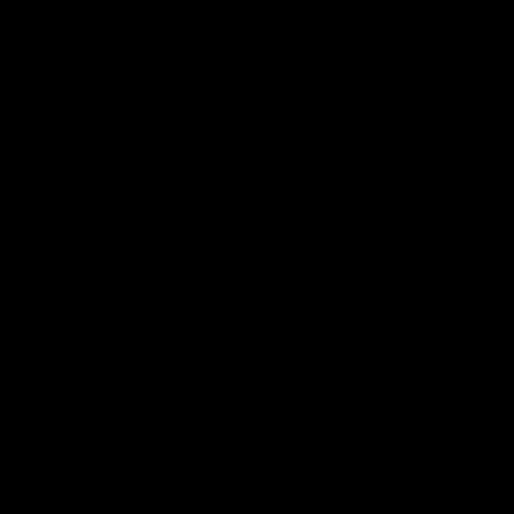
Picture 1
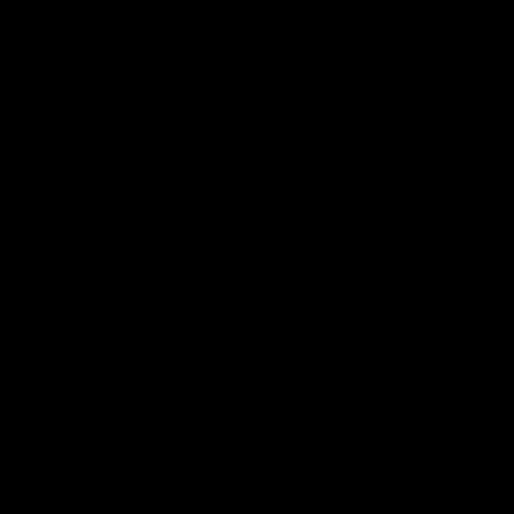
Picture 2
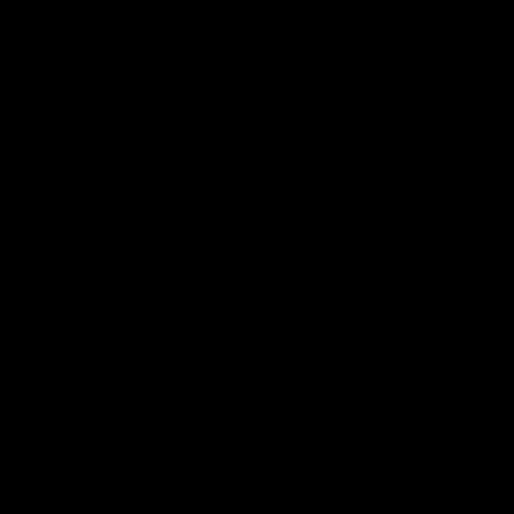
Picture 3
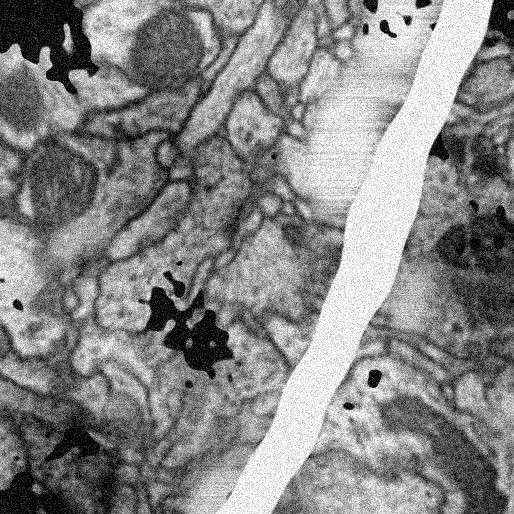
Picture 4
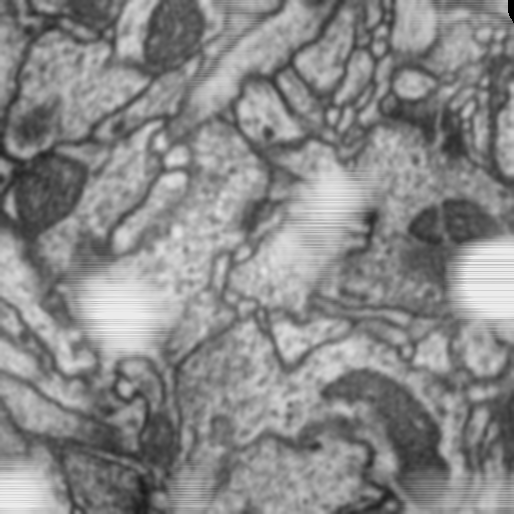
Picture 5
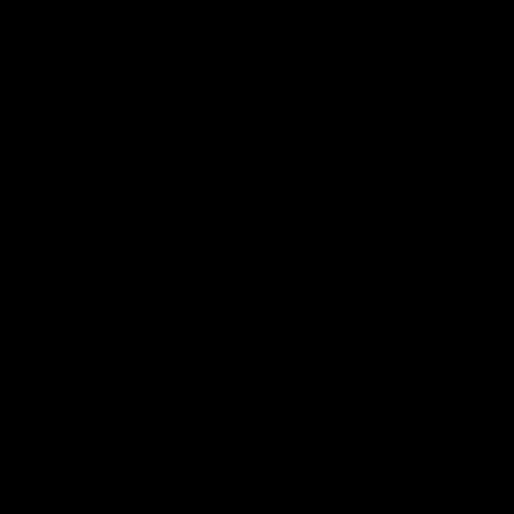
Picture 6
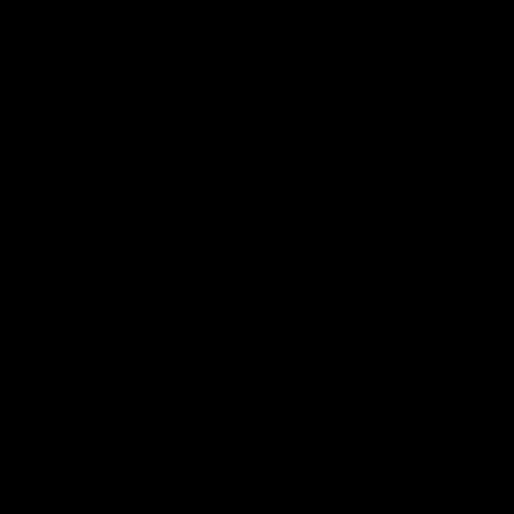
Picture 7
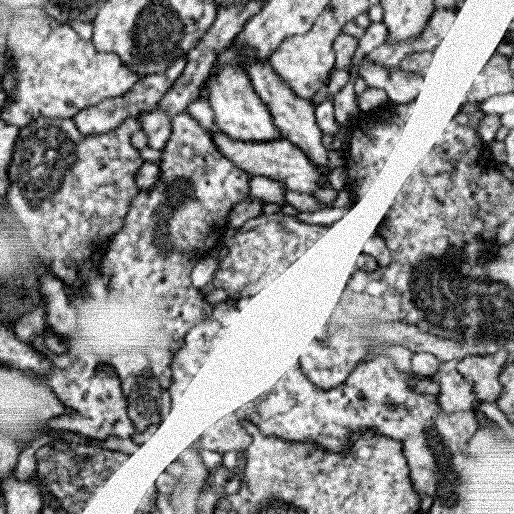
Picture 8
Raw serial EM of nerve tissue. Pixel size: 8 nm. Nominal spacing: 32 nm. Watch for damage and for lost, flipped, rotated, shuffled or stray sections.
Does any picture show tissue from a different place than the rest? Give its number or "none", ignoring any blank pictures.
none

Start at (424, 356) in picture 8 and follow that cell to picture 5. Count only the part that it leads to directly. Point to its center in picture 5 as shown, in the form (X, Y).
(421, 326)

